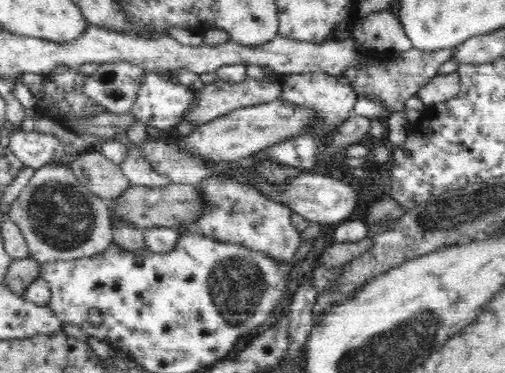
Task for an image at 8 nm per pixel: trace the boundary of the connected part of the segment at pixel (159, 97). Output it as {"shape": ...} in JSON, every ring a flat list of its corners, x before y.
{"shape":[[150,70,142,76,144,81,130,113,139,123,167,131,183,121,196,91,171,80,170,72]]}

